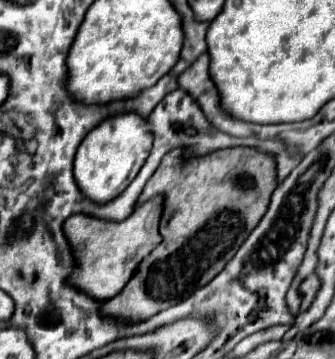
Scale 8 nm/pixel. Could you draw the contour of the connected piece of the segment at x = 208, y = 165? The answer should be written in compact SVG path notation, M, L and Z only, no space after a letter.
M238 146L196 158L186 158L182 148L168 152L138 200L140 206L148 198L164 194L164 214L160 220L162 244L142 260L122 292L104 302L102 312L128 322L146 320L170 308L180 298L186 298L192 290L208 284L236 254L236 248L244 244L252 228L256 228L268 210L276 186L274 156L256 148Z

